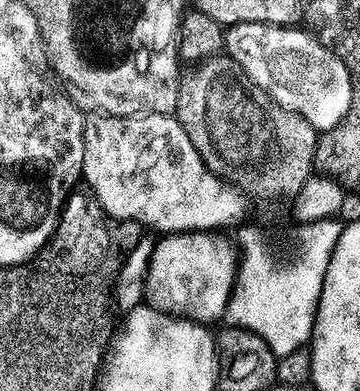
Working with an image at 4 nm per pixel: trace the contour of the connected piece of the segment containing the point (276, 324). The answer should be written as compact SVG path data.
M329 221L301 224L297 227L300 238L291 244L286 262L279 263L272 256L265 229L258 224L246 226L234 232L241 250L239 274L224 322L231 329L262 337L278 359L288 360L305 349L317 331L318 307L340 238Z

